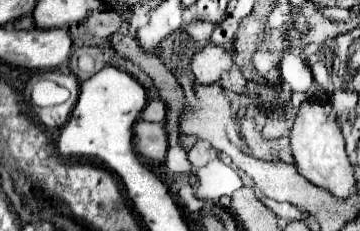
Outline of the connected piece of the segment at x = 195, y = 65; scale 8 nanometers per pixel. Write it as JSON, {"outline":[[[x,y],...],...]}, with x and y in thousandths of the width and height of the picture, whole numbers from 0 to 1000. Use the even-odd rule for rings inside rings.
{"outline":[[[569,195],[558,221],[536,238],[531,307],[547,359],[581,368],[581,359],[603,359],[614,316],[625,316],[642,281],[647,281],[647,255],[636,221],[625,221],[608,195]]]}

